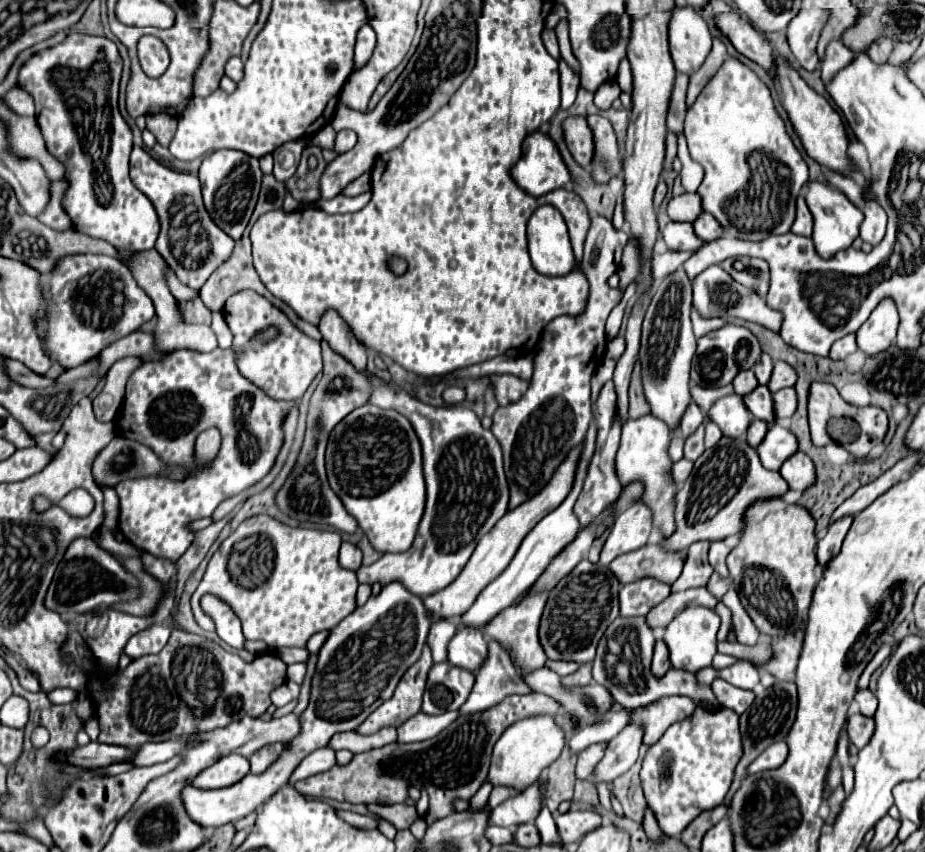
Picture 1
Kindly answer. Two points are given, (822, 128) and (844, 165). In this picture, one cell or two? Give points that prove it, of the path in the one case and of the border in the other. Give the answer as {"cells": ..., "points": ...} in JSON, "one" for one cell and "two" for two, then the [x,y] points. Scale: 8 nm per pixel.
{"cells":"one","points":[[826,156]]}

